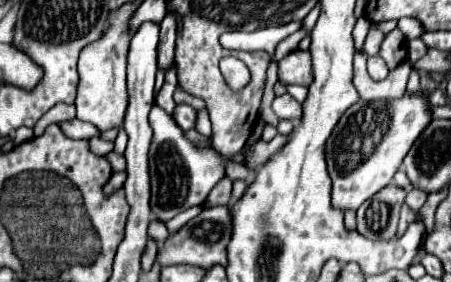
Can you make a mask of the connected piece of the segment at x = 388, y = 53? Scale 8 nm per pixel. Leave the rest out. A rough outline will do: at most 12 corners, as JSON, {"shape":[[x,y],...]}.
{"shape":[[397,28],[385,36],[379,56],[389,68],[407,58],[407,42]]}

